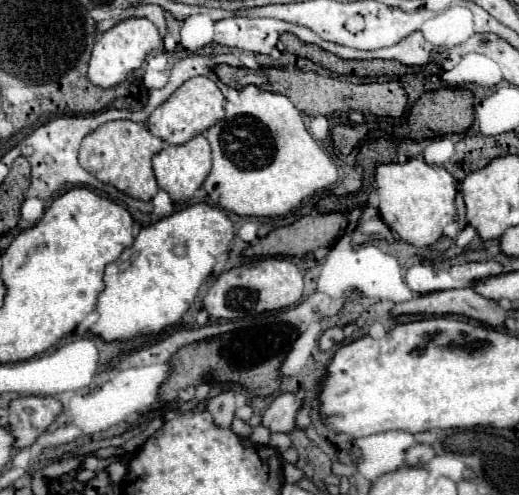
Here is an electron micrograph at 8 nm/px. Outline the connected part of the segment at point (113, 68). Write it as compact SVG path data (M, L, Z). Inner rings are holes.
M125 19L117 23L113 29L105 31L91 53L89 69L87 69L87 79L101 89L117 87L119 83L127 81L127 77L143 65L147 55L151 51L163 51L163 39L157 31L157 27L149 19Z

